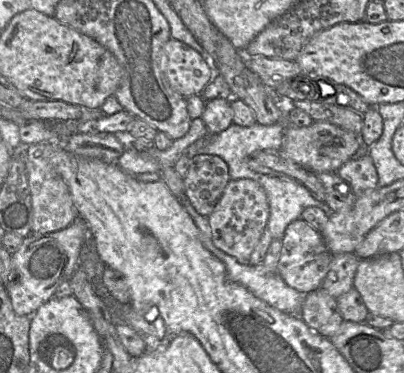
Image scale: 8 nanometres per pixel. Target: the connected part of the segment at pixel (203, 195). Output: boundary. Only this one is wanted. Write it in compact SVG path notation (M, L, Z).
M199 154L190 159L183 178L185 196L195 210L208 217L230 181L228 165L217 155Z

